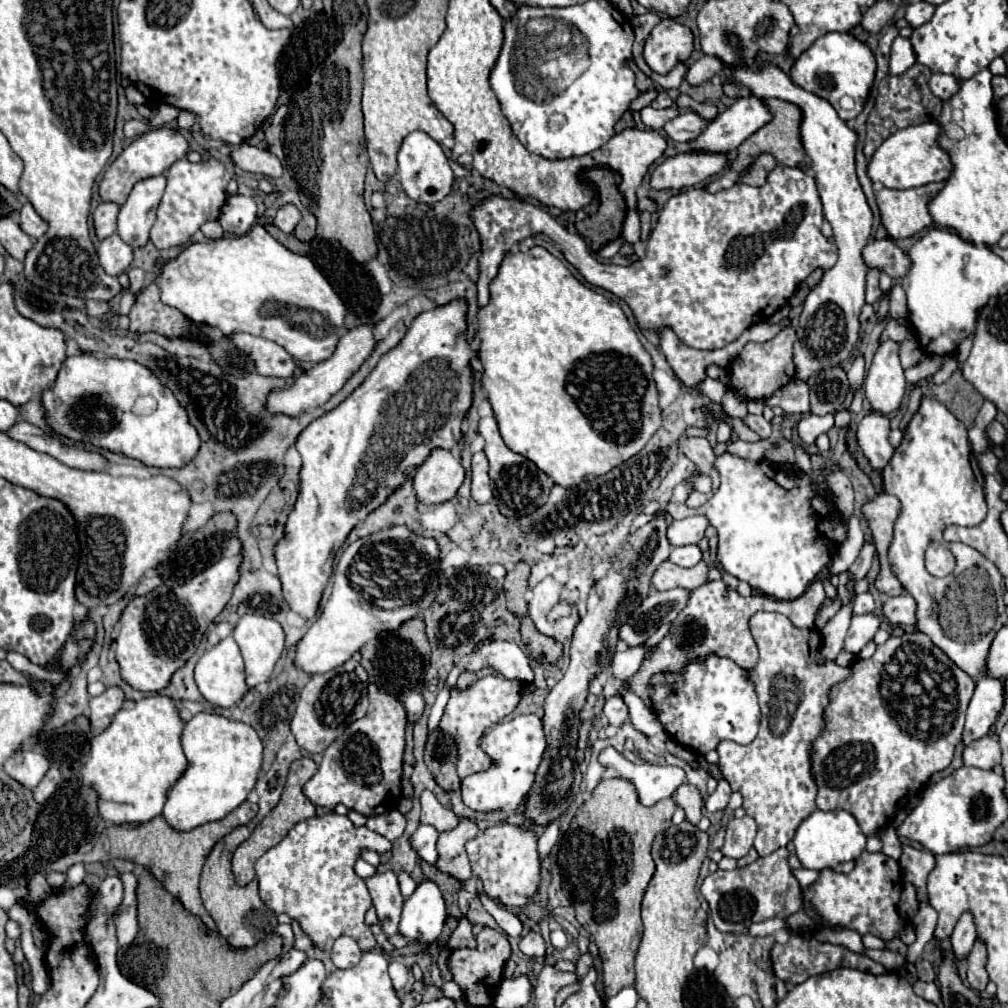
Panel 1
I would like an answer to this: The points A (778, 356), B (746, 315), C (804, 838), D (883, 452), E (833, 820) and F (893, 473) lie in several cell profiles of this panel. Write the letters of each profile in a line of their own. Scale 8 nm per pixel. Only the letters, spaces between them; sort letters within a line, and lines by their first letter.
A
B
C E
D
F

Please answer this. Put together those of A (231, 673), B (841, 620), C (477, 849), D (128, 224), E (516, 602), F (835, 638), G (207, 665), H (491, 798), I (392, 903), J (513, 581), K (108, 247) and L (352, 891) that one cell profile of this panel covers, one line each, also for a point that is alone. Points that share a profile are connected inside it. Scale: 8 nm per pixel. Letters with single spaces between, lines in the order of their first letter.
A G
B F
C
D
E J
H
I
K
L

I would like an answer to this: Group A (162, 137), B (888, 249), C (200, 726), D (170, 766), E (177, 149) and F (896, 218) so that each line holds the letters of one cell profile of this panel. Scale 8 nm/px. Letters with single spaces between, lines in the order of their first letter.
A E
B
C
D
F

